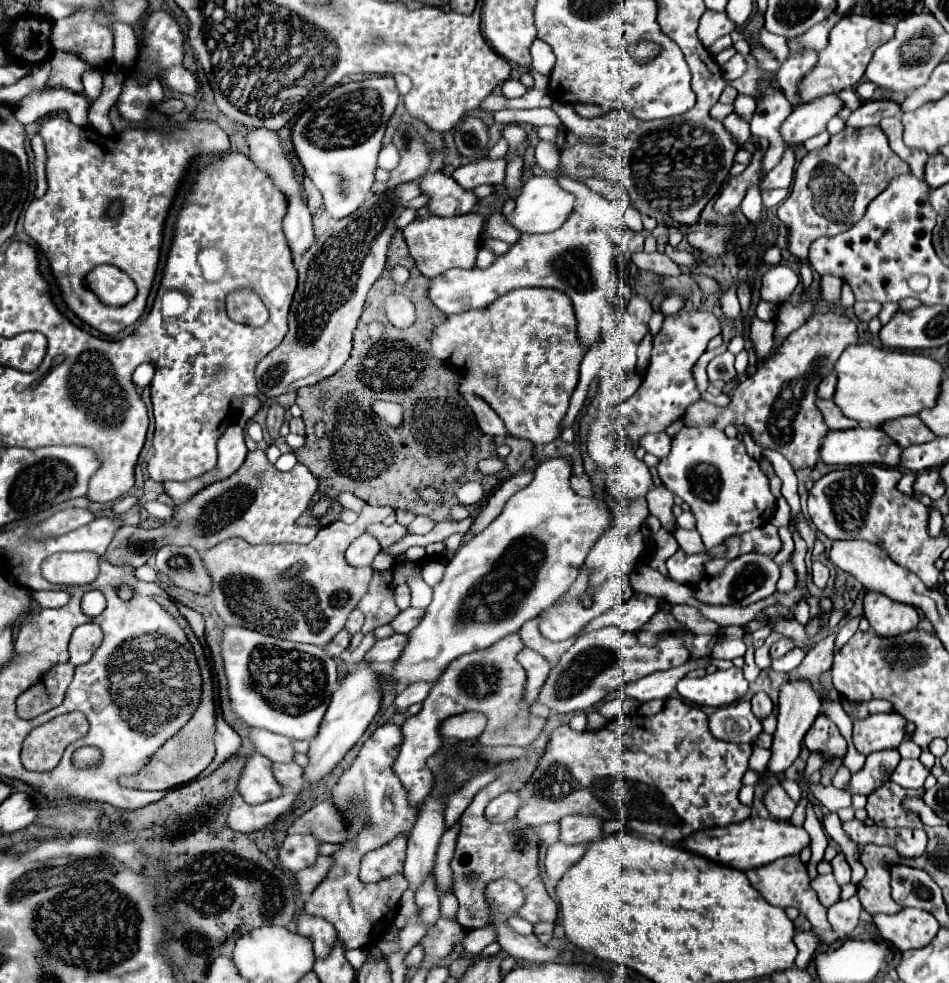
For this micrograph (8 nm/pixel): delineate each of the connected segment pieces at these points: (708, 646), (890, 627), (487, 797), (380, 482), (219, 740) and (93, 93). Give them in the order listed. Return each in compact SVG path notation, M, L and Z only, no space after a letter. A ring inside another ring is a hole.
M697 634L695 635L693 641L694 650L691 653L692 656L703 656L707 653L711 653L715 644L717 642L717 637L710 634Z
M867 590L863 596L863 612L871 628L879 636L897 636L917 628L919 612L911 604L895 602L881 592Z
M520 766L479 790L459 820L461 828L459 828L459 836L457 836L455 856L451 860L451 870L453 870L455 896L459 900L457 922L467 930L487 926L487 922L491 920L483 890L491 880L497 880L497 878L511 878L523 888L527 902L519 910L517 916L521 916L533 924L535 922L555 922L555 918L557 918L557 904L547 894L547 890L541 882L541 876L539 876L539 868L537 868L537 862L539 862L537 832L515 818L509 822L503 822L503 824L491 824L483 818L483 810L487 804L499 794L509 790L510 784L516 779L518 770L520 770Z
M395 230L387 252L387 268L368 292L363 313L354 331L351 358L347 360L343 370L339 370L331 378L299 390L297 406L303 410L305 446L295 450L295 456L311 470L311 474L317 476L319 494L337 498L341 492L351 492L371 506L391 506L393 510L409 510L418 515L431 514L431 519L438 523L449 520L449 503L454 503L453 492L459 488L459 484L471 480L473 476L479 476L481 480L477 482L481 482L485 492L491 494L497 484L511 478L523 468L523 462L533 456L533 444L515 436L503 436L495 440L495 436L485 436L481 432L471 408L459 394L457 372L447 368L447 364L439 362L433 354L429 354L429 336L433 328L447 318L447 314L433 306L433 302L427 298L429 280L407 256L409 250L403 232ZM397 264L411 266L413 286L409 282L397 286L390 278L389 270ZM393 292L403 292L413 300L417 308L417 320L407 330L399 330L397 326L393 326L387 320L387 314L384 314L385 300ZM371 322L385 322L390 325L387 326L383 338L375 344L365 332L365 324ZM381 356L393 358L389 370L377 368ZM379 398L399 400L399 404L403 404L405 420L399 428L387 426L377 418L377 414L373 414L369 406ZM317 422L323 422L327 426L329 434L325 434L323 438L315 436L313 426ZM497 444L511 446L511 454L505 458L507 466L503 474L483 478L481 474L477 474L477 462L495 456ZM453 462L463 462L465 474L455 484L435 484L445 486L443 492L447 494L449 502L444 498L441 504L431 504L427 508L427 504L419 502L415 494L417 488L437 482L441 472Z
M216 709L216 733L214 743L216 747L216 754L212 763L205 769L197 778L205 778L207 774L215 771L223 764L223 760L227 760L231 754L235 754L241 746L241 738L230 726L223 720L220 709Z
M96 68L87 70L81 76L81 80L83 80L83 86L85 86L85 94L91 96L93 100L99 98L99 94L101 94L103 89L103 77L100 70Z

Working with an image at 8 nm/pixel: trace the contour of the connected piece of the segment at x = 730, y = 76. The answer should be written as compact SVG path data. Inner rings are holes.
M735 54L735 56L725 64L725 68L723 68L725 80L735 80L735 78L739 78L743 72L745 72L745 58L743 58L741 54Z

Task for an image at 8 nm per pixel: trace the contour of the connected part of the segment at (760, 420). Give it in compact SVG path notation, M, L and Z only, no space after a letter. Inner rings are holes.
M829 310L827 314L813 314L807 322L791 332L787 340L735 390L733 400L727 406L715 406L705 400L693 402L685 410L685 426L715 426L725 430L727 426L747 426L751 440L761 446L783 454L793 470L813 468L819 462L819 446L823 434L829 432L821 410L817 408L817 386L833 372L833 364L841 352L859 342L855 322L841 310Z

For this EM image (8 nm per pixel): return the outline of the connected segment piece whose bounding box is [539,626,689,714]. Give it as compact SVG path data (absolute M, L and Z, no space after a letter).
M607 626L579 636L575 644L559 658L557 666L545 680L539 694L539 704L549 706L553 714L585 710L597 704L605 694L609 694L609 690L619 690L623 684L635 682L651 672L685 664L689 654L683 648L681 640L673 634L665 634L663 638L659 640L661 644L655 648L641 646L635 640L635 634L621 632L617 626Z

